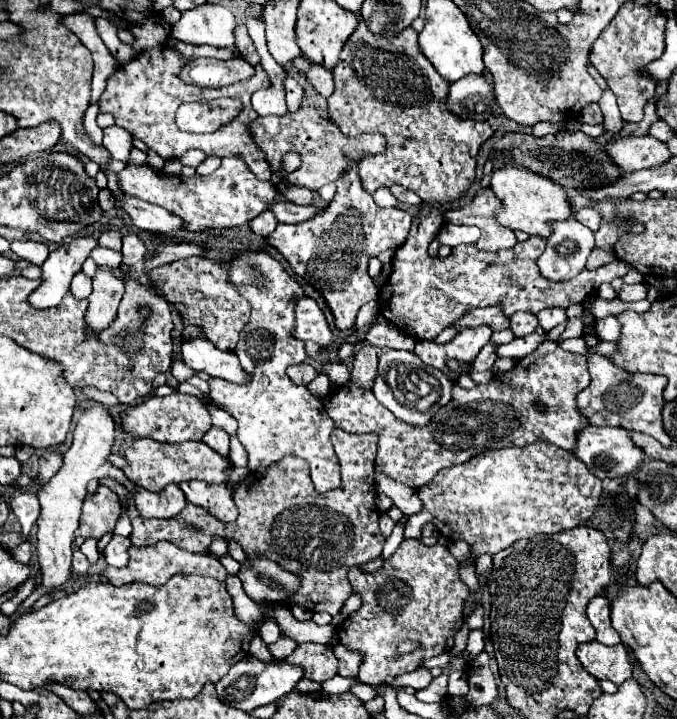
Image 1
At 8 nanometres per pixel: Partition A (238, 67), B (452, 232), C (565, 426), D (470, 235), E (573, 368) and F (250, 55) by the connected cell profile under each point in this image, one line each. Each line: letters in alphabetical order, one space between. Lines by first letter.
A
B D
C E
F

